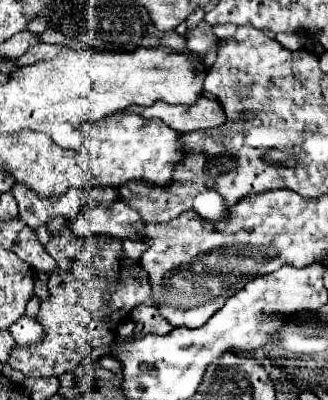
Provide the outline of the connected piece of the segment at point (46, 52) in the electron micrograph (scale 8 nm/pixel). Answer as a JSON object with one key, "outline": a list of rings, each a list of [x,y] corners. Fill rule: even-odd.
{"outline":[[[41,43],[30,47],[24,55],[16,57],[16,63],[18,67],[20,65],[28,65],[28,63],[34,63],[34,61],[54,59],[56,55],[59,55],[62,48],[58,45]]]}

